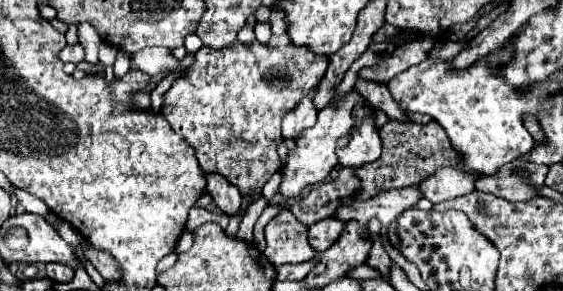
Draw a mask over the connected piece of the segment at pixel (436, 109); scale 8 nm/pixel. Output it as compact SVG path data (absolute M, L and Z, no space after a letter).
M507 42L503 48L495 50L467 70L451 70L451 62L427 58L421 64L397 74L389 82L391 96L399 106L403 106L407 112L429 114L445 128L451 148L461 156L463 162L463 166L437 168L429 178L419 182L417 188L425 200L439 204L469 194L475 190L475 182L479 178L497 174L503 164L519 158L533 148L533 138L525 130L521 118L527 114L537 116L539 102L545 102L547 98L525 100L517 94L519 88L511 88L511 84L503 82L503 76L495 74L495 68L509 58L511 44Z

